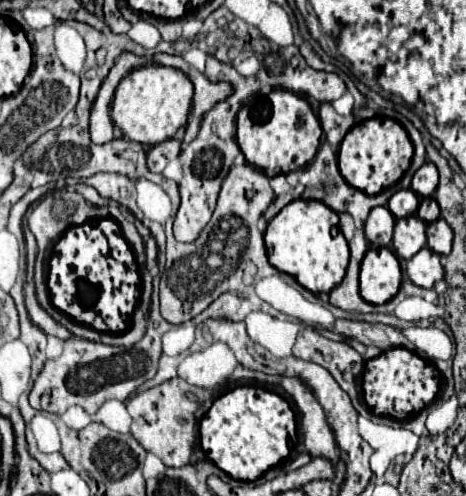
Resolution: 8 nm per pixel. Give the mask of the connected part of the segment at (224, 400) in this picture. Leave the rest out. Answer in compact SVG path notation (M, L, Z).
M238 386L214 400L212 408L200 422L200 444L206 456L224 470L234 480L258 480L264 472L276 466L280 460L288 458L292 446L296 444L296 420L290 404L274 392L260 386Z

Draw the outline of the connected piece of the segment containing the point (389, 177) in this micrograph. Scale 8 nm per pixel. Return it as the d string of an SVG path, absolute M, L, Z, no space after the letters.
M370 118L358 122L342 140L338 168L350 186L362 190L364 194L380 194L402 178L410 166L412 152L412 142L398 122L390 118Z

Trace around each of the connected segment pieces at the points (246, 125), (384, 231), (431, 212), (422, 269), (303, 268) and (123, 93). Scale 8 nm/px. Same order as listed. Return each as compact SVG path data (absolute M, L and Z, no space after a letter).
M288 90L256 94L242 106L242 110L236 116L236 142L246 162L266 174L274 170L288 174L304 168L316 156L320 136L320 122L306 98Z
M386 206L374 208L374 210L370 212L366 224L364 224L364 232L366 232L368 242L370 242L372 246L390 248L394 222L396 222L396 218L392 216L392 212L388 212Z
M428 196L428 198L422 198L416 214L418 214L418 216L420 216L420 220L424 220L426 224L436 222L436 220L440 218L440 208L438 208L438 202L436 202L434 198L430 198L430 196Z
M424 248L424 252L418 252L412 256L412 260L406 262L406 274L416 286L432 288L438 280L442 280L444 268L440 264L440 256Z
M294 200L284 206L264 232L268 260L274 268L296 278L300 286L312 294L328 294L334 290L348 266L348 242L338 228L338 214L318 200Z
M156 64L142 66L124 76L124 80L120 80L114 92L110 116L124 138L144 146L154 146L170 140L180 128L186 126L192 94L192 82L184 72Z

